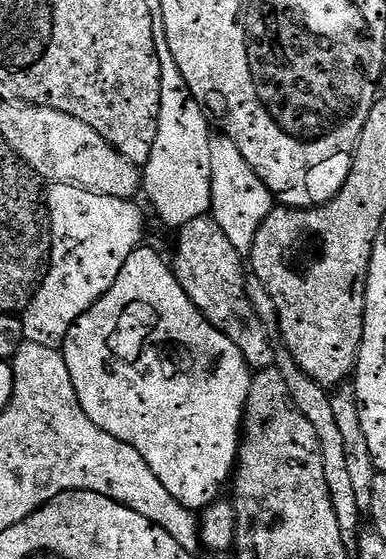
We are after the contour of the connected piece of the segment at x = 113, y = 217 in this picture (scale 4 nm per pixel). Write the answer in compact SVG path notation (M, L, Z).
M70 183L52 184L47 191L47 206L53 234L49 272L37 288L37 296L29 300L20 321L28 342L61 349L71 325L115 285L115 277L127 265L127 257L142 246L145 219L132 202L91 193Z

